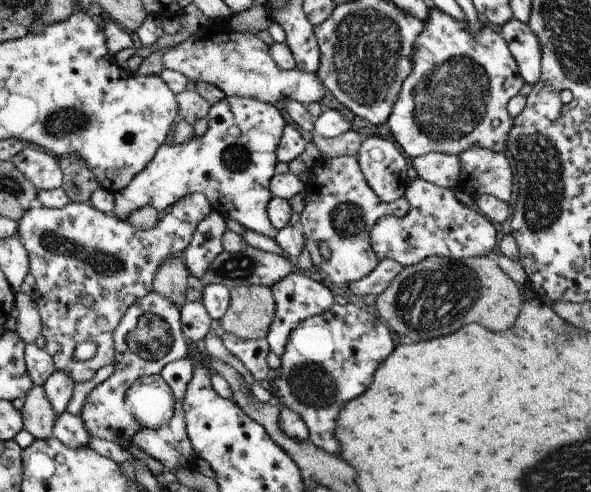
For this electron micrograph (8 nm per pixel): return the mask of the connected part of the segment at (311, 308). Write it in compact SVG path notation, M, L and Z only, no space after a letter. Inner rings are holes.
M293 272L277 283L273 287L274 300L277 306L273 322L266 337L270 351L280 357L291 332L304 319L325 313L335 303L335 292L336 289L331 285L314 281L304 272L302 274Z

